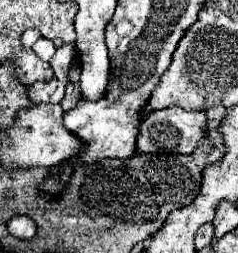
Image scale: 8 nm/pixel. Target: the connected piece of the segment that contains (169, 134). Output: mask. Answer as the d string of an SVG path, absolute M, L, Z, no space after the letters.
M178 107L152 111L142 121L136 149L140 153L182 153L182 155L190 155L196 149L198 141L204 137L206 121L208 119L206 119L204 111L184 111L184 109L178 109Z

